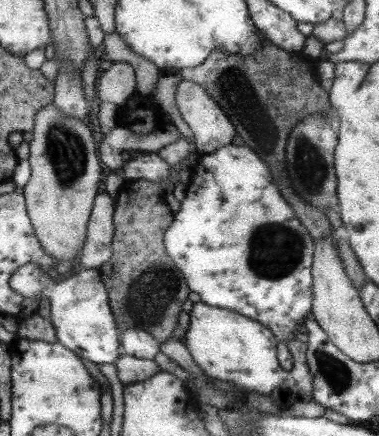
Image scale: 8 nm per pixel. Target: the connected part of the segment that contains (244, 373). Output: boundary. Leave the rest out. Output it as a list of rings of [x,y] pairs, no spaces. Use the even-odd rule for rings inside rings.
[[[205,303],[189,305],[190,328],[185,343],[194,363],[208,376],[228,382],[248,392],[276,396],[284,413],[294,402],[313,402],[314,376],[307,359],[308,344],[298,339],[289,341],[293,353],[293,368],[286,371],[277,360],[278,338],[262,323],[237,314],[236,311],[212,308]]]

